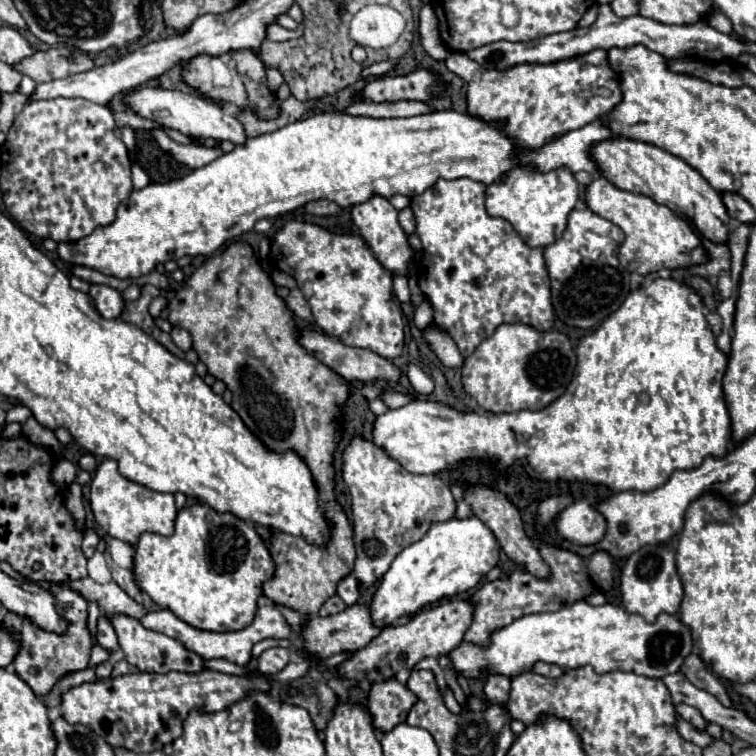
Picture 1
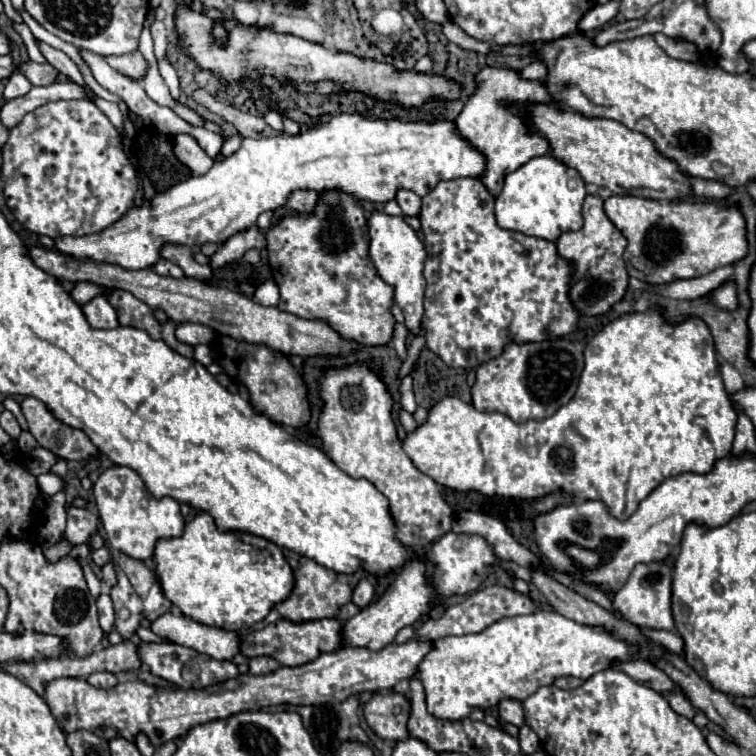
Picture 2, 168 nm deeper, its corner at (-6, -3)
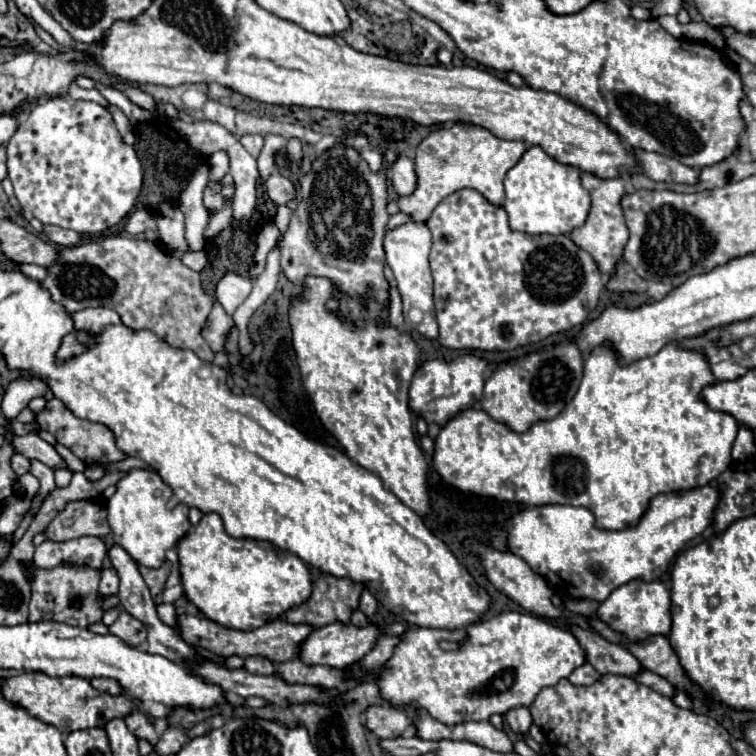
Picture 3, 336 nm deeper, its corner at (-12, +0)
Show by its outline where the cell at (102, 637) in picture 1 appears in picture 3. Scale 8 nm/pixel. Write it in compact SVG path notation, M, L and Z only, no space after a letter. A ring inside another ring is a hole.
M112 567L110 569L102 569L102 579L100 579L100 595L104 595L104 597L108 597L108 595L114 595L116 591L118 591L118 581L120 579L116 579L116 571L112 571Z

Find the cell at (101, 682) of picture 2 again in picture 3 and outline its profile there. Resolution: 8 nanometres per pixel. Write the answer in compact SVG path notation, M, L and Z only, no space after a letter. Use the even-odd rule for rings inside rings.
M92 679L90 683L92 683L94 689L104 691L108 695L120 695L122 693L122 687L114 679Z

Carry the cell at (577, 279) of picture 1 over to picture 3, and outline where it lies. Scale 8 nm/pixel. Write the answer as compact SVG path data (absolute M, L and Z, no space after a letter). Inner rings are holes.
M582 173L580 181L582 181L582 187L590 193L592 207L590 207L586 223L582 227L574 229L570 233L570 239L594 257L600 271L608 271L612 275L616 265L622 261L622 249L628 241L628 229L626 229L626 223L624 223L622 207L620 207L620 201L624 197L624 179L622 177L600 179L592 173Z

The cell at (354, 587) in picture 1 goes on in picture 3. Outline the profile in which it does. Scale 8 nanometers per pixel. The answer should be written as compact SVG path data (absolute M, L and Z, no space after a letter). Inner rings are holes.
M366 589L366 591L362 593L362 597L360 597L360 611L362 611L366 617L372 617L372 615L376 613L376 609L378 609L378 601L376 601L374 595Z

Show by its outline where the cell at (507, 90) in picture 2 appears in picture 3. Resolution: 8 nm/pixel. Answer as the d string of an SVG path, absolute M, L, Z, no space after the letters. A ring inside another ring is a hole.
M452 123L446 129L432 131L416 149L416 191L412 195L398 197L398 207L416 223L426 223L434 207L458 189L476 189L492 205L504 203L504 175L518 163L522 153L528 149L522 141L504 141L494 137L490 131L476 125Z

